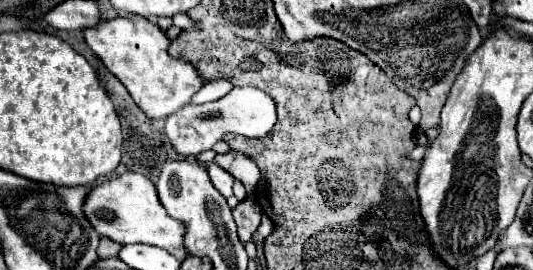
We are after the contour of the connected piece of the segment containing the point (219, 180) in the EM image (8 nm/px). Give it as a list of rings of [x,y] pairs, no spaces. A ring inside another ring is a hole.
[[[209,163],[207,165],[207,173],[209,173],[209,179],[211,179],[211,183],[213,183],[213,187],[223,195],[223,197],[231,197],[233,195],[233,177],[225,171],[225,169],[221,169],[219,165],[215,165],[215,163]]]

